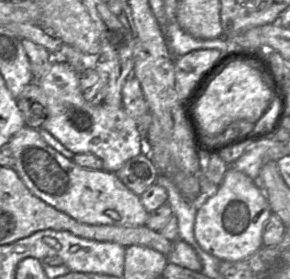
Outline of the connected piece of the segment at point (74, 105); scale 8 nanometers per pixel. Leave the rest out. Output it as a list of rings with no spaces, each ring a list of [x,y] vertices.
[[[53,60],[49,71],[41,79],[33,82],[38,83],[47,100],[47,117],[42,129],[48,131],[72,153],[93,154],[102,160],[102,170],[115,173],[126,161],[146,151],[145,139],[142,138],[135,120],[126,113],[122,106],[112,107],[104,103],[91,105],[85,101],[79,87],[79,71],[71,65]]]

